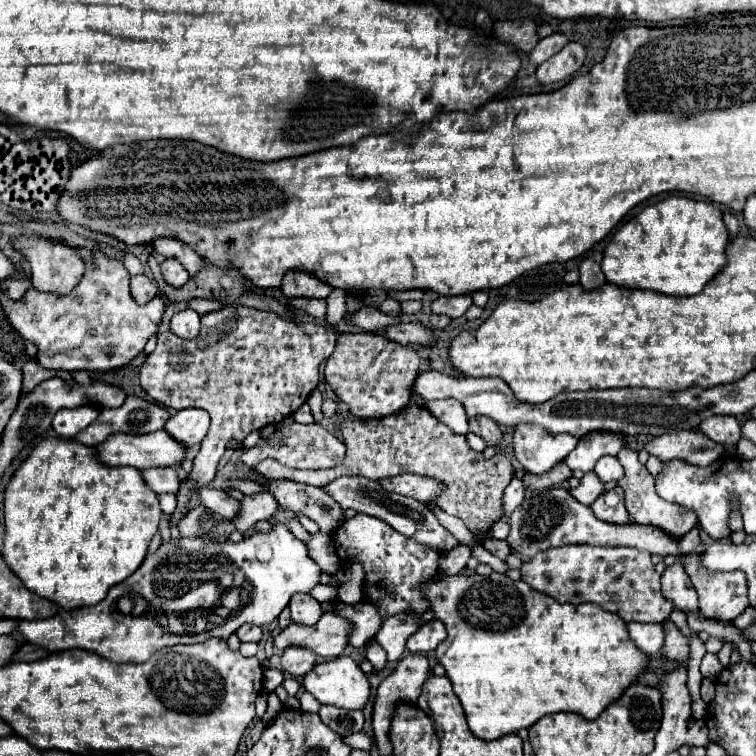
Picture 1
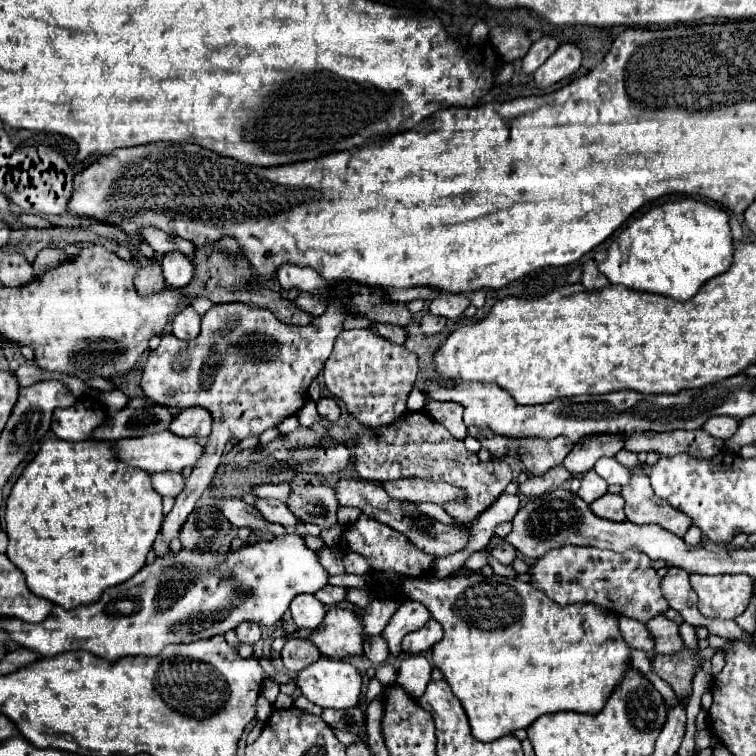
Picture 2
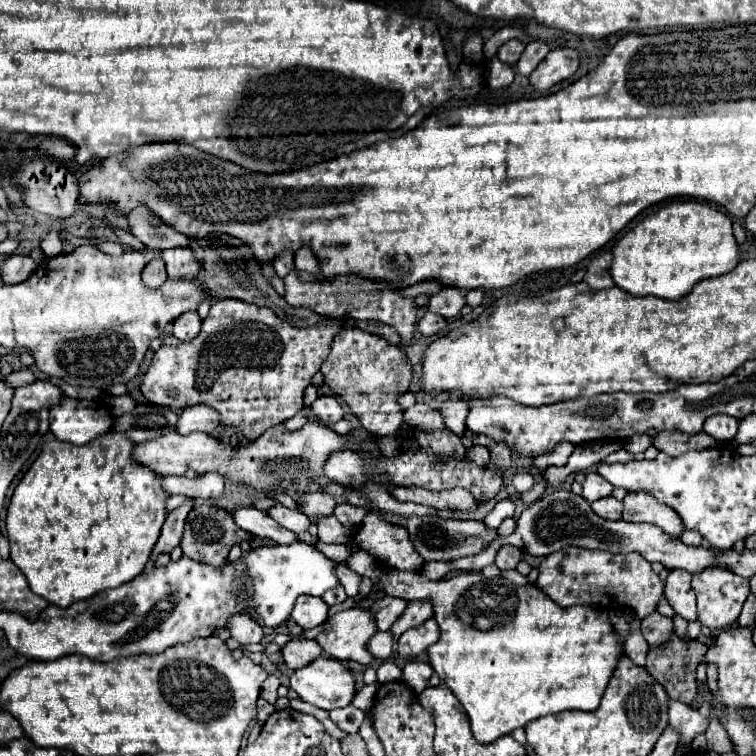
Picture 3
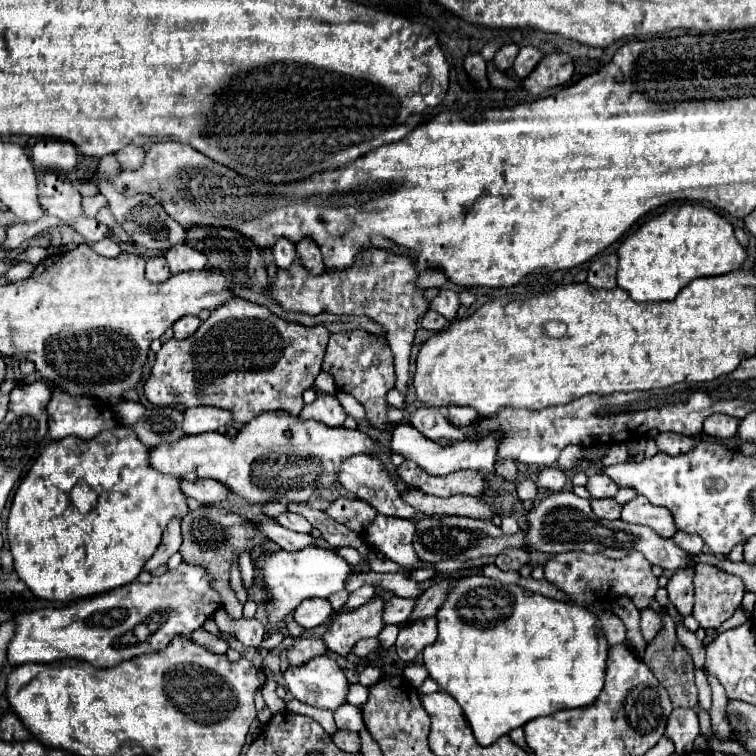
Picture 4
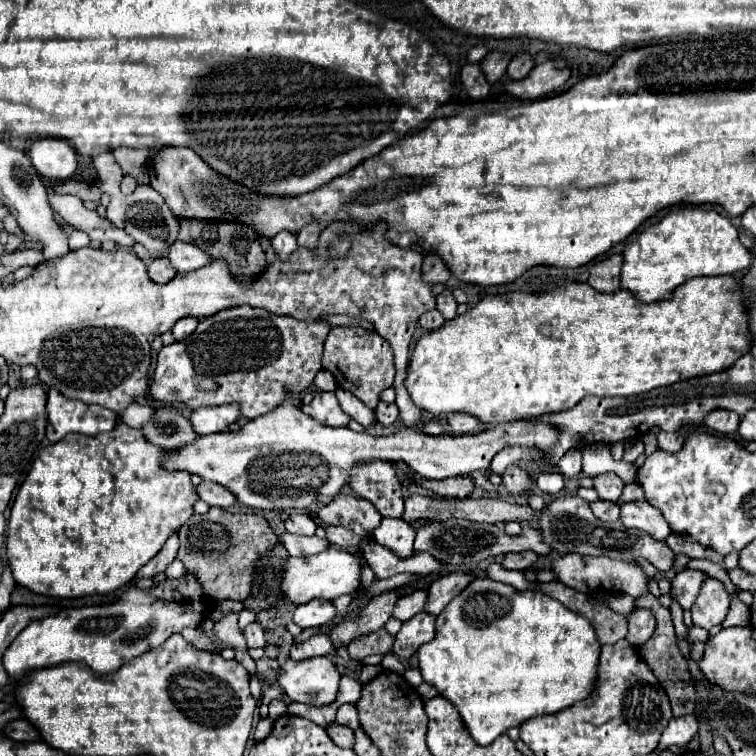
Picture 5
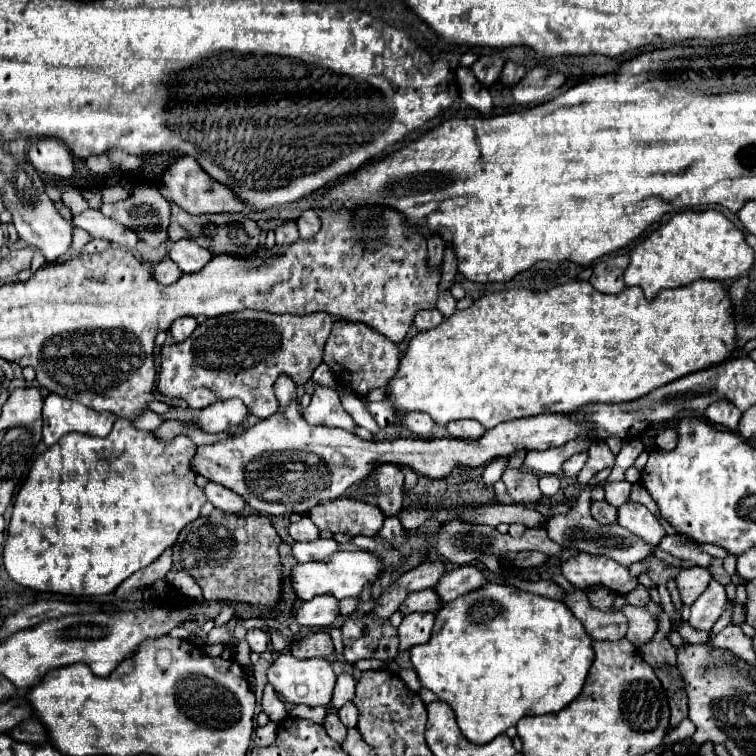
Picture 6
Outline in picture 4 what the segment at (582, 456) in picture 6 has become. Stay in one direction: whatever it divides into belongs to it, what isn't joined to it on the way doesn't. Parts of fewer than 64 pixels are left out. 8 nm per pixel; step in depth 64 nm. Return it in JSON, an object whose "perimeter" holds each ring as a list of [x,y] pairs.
{"perimeter":[[[566,446],[566,448],[560,452],[560,458],[558,458],[560,470],[564,470],[564,472],[574,472],[576,466],[580,464],[580,458],[578,458],[580,450],[582,450],[580,446]]]}

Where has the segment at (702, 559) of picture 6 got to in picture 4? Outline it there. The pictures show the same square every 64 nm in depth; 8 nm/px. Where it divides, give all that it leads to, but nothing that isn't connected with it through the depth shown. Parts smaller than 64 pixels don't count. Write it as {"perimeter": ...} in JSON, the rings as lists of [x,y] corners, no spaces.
{"perimeter":[[[676,532],[674,538],[672,538],[680,548],[692,552],[692,554],[702,554],[702,546],[704,542],[700,540],[700,536],[696,534],[684,534],[684,532]]]}

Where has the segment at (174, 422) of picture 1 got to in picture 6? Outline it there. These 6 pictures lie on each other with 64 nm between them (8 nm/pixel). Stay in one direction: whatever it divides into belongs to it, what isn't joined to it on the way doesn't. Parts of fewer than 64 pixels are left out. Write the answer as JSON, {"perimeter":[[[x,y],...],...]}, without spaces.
{"perimeter":[[[218,400],[216,404],[210,404],[208,408],[200,410],[198,424],[204,428],[204,432],[228,432],[240,426],[248,416],[248,408],[242,400]]]}

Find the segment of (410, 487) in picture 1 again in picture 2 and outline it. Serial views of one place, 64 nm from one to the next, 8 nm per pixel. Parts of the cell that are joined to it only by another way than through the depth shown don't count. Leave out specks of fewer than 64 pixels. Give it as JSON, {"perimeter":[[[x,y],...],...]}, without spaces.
{"perimeter":[[[398,480],[398,482],[384,482],[384,490],[388,496],[396,500],[408,502],[434,502],[444,506],[452,500],[466,500],[466,492],[446,482],[426,482],[426,480]]]}

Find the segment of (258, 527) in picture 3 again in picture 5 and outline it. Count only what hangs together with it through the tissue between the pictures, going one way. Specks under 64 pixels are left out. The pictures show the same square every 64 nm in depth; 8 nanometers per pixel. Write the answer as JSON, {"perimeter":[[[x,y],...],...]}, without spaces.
{"perimeter":[[[288,532],[280,536],[280,542],[286,546],[290,556],[314,556],[316,552],[324,552],[324,548],[330,548],[330,542],[326,538],[294,536]]]}

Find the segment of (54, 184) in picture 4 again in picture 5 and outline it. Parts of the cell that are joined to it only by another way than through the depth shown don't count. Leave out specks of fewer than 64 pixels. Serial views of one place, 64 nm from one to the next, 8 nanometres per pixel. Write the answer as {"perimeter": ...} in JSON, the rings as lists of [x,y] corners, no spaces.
{"perimeter":[[[48,188],[48,200],[50,200],[50,206],[54,208],[54,212],[58,212],[66,224],[70,224],[78,230],[84,230],[92,240],[100,240],[100,242],[112,240],[124,248],[134,246],[132,236],[128,236],[122,228],[116,228],[110,220],[98,216],[96,210],[84,208],[84,204],[78,196],[72,196],[72,194],[58,196],[58,194],[52,194],[52,188]]]}

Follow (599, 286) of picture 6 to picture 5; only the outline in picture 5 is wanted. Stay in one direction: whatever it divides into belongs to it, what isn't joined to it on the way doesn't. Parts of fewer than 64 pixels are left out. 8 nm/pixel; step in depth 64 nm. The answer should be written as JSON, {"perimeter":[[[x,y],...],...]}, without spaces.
{"perimeter":[[[612,254],[594,262],[590,268],[588,284],[598,292],[608,292],[608,294],[618,292],[622,262],[624,262],[622,254]]]}

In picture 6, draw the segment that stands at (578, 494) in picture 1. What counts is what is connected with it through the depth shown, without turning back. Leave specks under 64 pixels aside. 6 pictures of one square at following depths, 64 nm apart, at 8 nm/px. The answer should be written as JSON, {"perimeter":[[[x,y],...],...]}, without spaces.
{"perimeter":[[[626,480],[606,484],[606,488],[604,488],[606,502],[610,502],[610,504],[616,506],[616,508],[620,508],[624,502],[628,502],[628,498],[630,498],[630,490],[632,490],[632,484],[626,482]]]}

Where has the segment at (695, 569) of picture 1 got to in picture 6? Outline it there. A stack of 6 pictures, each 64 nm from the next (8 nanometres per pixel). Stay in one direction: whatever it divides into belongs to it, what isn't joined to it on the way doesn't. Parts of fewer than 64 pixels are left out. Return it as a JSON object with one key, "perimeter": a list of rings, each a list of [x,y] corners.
{"perimeter":[[[716,580],[710,582],[710,586],[696,598],[696,602],[690,606],[690,620],[688,624],[696,630],[706,630],[710,632],[718,616],[722,614],[726,604],[726,592],[724,586],[718,584]]]}

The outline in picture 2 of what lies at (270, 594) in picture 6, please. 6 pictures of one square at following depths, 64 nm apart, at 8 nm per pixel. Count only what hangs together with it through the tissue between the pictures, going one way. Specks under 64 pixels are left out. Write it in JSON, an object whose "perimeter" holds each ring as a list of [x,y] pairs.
{"perimeter":[[[198,506],[182,526],[180,542],[190,552],[228,552],[236,536],[238,528],[224,520],[222,512],[216,512],[216,506]]]}

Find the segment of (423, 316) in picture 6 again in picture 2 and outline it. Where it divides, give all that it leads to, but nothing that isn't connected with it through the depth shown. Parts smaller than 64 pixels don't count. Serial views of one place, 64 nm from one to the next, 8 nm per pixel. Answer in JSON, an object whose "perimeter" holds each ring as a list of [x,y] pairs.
{"perimeter":[[[426,314],[426,316],[420,320],[420,330],[422,330],[424,336],[434,336],[434,334],[442,332],[444,326],[446,326],[446,318],[442,318],[442,316]]]}

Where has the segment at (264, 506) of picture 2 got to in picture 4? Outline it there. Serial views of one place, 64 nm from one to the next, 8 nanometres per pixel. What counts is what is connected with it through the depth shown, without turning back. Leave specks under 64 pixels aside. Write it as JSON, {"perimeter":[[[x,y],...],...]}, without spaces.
{"perimeter":[[[286,512],[286,514],[278,516],[276,520],[278,520],[284,528],[288,528],[288,530],[296,530],[296,532],[312,532],[312,524],[310,524],[304,516],[300,516],[300,514]]]}

